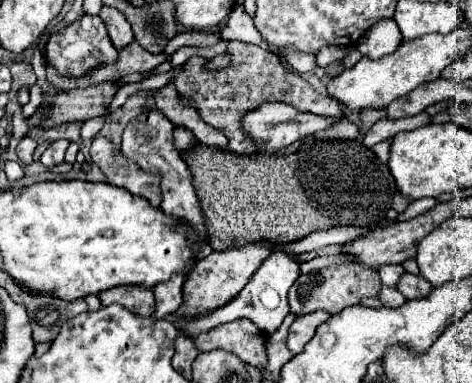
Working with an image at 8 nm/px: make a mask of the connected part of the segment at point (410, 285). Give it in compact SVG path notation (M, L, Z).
M403 274L403 278L397 284L397 290L407 298L407 300L419 300L429 296L429 292L433 290L433 286L421 278L421 276L413 276L413 274Z

